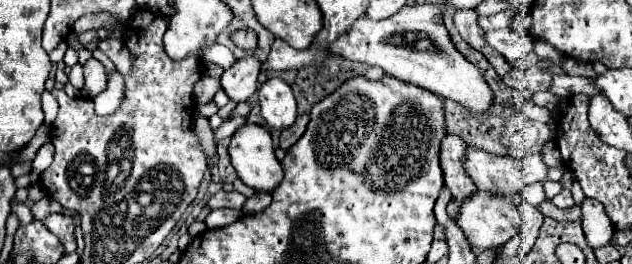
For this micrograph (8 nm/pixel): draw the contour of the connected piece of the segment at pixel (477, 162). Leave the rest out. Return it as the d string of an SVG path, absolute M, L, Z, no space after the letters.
M467 145L465 157L463 157L463 167L465 167L467 175L471 175L471 179L475 181L475 185L479 189L491 191L495 195L507 195L507 197L523 191L525 185L543 181L547 177L547 165L543 163L543 157L539 153L529 153L529 155L525 155L525 159L515 159L511 155L507 155L507 157L491 155L475 145Z

